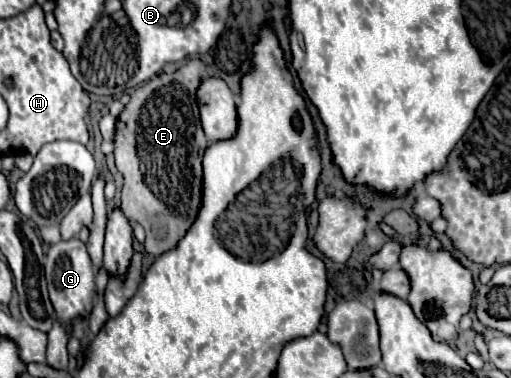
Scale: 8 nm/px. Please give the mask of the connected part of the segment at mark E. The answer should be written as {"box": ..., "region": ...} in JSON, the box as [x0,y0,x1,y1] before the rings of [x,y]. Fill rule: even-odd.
{"box":[115,58,209,256],"region":[[[199,58],[187,60],[173,74],[159,74],[131,94],[131,102],[117,120],[115,162],[125,176],[121,210],[129,222],[145,228],[147,238],[143,246],[151,256],[161,256],[177,248],[201,210],[201,160],[209,146],[197,108],[197,88],[203,74],[205,64]]]}

